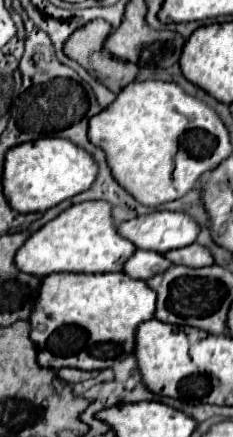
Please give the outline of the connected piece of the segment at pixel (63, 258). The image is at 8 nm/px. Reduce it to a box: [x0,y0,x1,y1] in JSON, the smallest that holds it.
[16,201,136,275]

